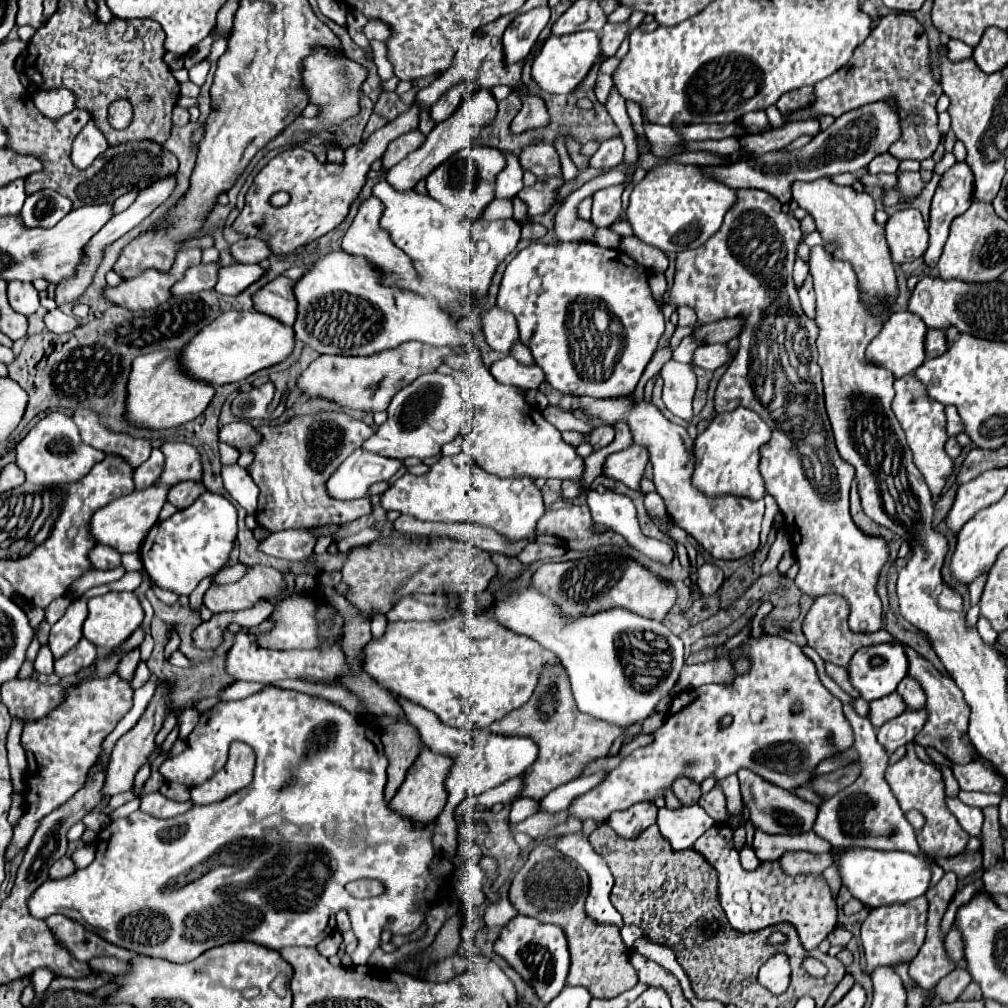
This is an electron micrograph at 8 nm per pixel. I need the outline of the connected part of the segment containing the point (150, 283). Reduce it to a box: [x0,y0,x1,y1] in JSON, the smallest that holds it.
[105,248,201,310]

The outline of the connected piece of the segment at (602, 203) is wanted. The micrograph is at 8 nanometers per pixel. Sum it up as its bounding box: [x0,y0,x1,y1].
[591,186,621,228]

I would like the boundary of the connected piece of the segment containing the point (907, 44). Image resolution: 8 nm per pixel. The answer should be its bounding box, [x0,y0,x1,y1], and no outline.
[795,14,943,160]

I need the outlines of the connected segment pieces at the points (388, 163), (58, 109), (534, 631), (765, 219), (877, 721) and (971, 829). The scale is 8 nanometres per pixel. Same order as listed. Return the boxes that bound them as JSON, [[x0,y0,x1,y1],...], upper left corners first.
[[383,130,425,168],[33,88,75,120],[489,586,683,726],[663,190,887,634],[869,692,907,728],[947,798,983,838]]

